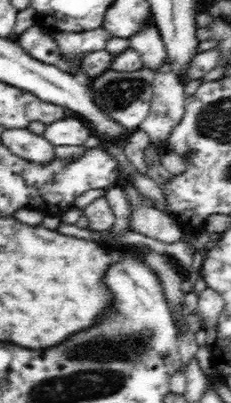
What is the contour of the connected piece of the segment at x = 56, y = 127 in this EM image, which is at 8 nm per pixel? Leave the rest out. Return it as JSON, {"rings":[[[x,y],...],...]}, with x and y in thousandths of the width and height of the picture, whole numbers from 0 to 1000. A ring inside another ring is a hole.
{"rings":[[[307,285],[203,310],[186,337],[229,360],[359,360],[398,335],[359,295]]]}

